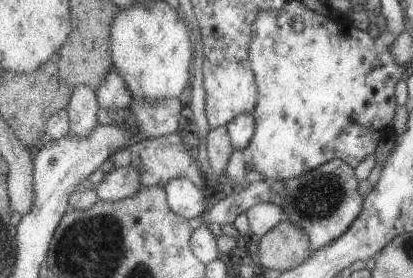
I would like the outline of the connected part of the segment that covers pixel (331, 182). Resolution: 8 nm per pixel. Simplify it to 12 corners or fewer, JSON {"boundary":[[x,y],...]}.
{"boundary":[[336,158],[282,181],[283,212],[312,254],[342,237],[364,201]]}

